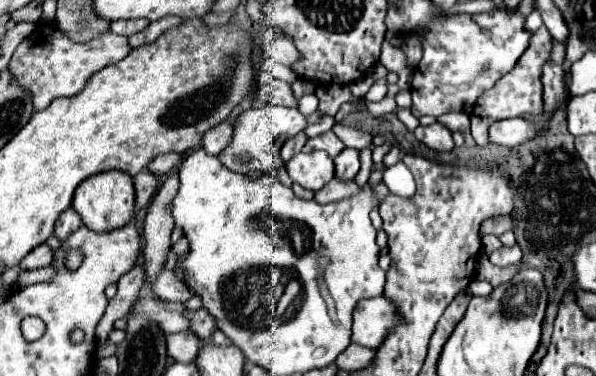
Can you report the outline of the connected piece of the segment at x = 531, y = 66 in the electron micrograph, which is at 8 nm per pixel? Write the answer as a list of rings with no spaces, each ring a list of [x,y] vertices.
[[[540,26],[534,32],[528,50],[518,60],[516,68],[510,74],[506,74],[504,78],[500,78],[494,84],[494,88],[486,90],[478,98],[478,102],[474,106],[474,112],[470,114],[472,138],[476,140],[478,146],[492,144],[490,138],[488,138],[488,130],[490,130],[490,126],[494,122],[506,120],[506,118],[524,116],[524,114],[530,114],[530,116],[540,116],[542,114],[542,66],[550,60],[550,54],[552,54],[552,36],[550,36],[550,32],[548,32],[546,26]]]

